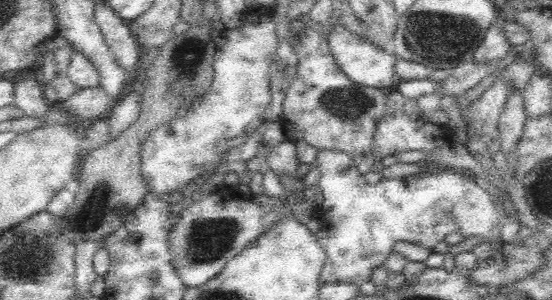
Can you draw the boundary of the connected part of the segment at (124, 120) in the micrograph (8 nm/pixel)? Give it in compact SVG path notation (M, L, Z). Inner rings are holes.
M135 90L120 96L110 110L108 117L110 134L113 138L118 137L119 133L122 133L138 119L140 107L142 107L142 98Z

